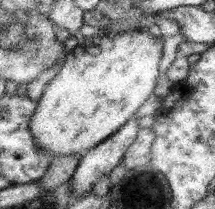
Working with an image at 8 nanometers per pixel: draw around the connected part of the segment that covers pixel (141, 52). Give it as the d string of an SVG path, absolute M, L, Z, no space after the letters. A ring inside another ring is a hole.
M155 28L145 31L128 30L111 37L84 39L73 53L64 59L61 70L47 83L39 100L39 107L30 127L35 142L41 150L47 150L51 157L83 155L101 141L123 127L139 108L149 99L159 79L159 64L164 39Z

